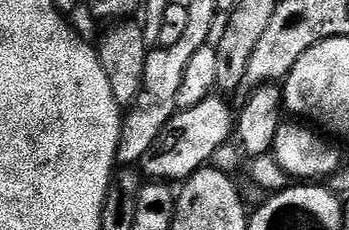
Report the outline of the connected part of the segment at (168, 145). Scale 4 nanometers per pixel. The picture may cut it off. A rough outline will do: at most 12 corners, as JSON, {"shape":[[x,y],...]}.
{"shape":[[211,95],[179,109],[140,162],[181,183],[231,140],[236,113]]}

